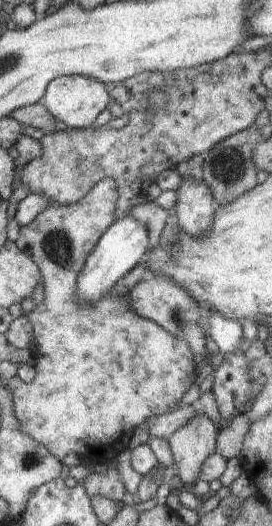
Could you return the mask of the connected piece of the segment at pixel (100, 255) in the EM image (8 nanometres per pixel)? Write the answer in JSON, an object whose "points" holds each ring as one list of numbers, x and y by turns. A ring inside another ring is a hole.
{"points":[[129,214,116,218,87,256,83,272,77,278,77,294,81,298,81,304,91,306,93,302,99,302,107,292,111,292,121,278,126,278,134,267,139,268,143,263,141,259,143,254,148,251,147,246,149,246,149,236,145,224]]}

